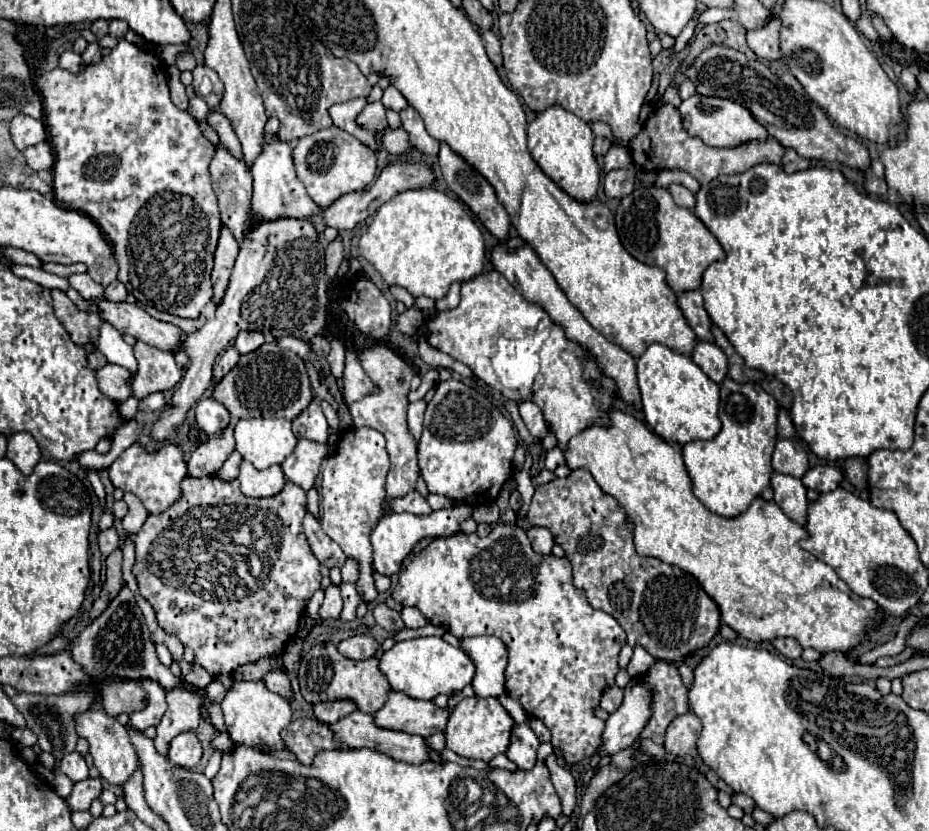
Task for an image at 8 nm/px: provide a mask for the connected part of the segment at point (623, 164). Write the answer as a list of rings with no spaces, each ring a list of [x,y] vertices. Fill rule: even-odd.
[[[612,146],[604,156],[604,172],[616,170],[616,168],[630,168],[630,166],[632,166],[632,158],[626,146]]]

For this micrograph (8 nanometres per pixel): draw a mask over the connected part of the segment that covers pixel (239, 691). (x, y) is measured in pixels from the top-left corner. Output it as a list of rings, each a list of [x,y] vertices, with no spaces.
[[[234,680],[234,684],[226,690],[224,700],[220,702],[220,708],[224,712],[226,730],[234,744],[244,744],[252,748],[258,748],[260,744],[266,744],[270,748],[284,748],[284,742],[280,740],[280,730],[286,728],[292,720],[290,704],[280,694],[270,692],[264,680]]]

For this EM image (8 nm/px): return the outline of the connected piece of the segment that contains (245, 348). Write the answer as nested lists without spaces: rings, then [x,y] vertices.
[[[240,332],[236,336],[236,342],[234,342],[236,350],[240,354],[248,354],[248,352],[254,352],[258,348],[258,332]]]

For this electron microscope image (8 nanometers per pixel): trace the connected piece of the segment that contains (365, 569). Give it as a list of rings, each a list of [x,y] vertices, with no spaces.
[[[360,428],[360,430],[348,430],[344,436],[340,436],[338,446],[334,450],[334,454],[326,460],[326,470],[322,472],[322,530],[344,550],[346,556],[354,558],[360,562],[360,580],[356,582],[358,594],[364,598],[364,602],[372,602],[378,592],[374,588],[374,580],[372,580],[372,546],[370,546],[370,532],[374,528],[374,522],[380,520],[382,516],[382,502],[384,502],[384,482],[386,482],[386,474],[390,468],[390,460],[386,454],[386,440],[380,432],[372,430],[372,428]]]

